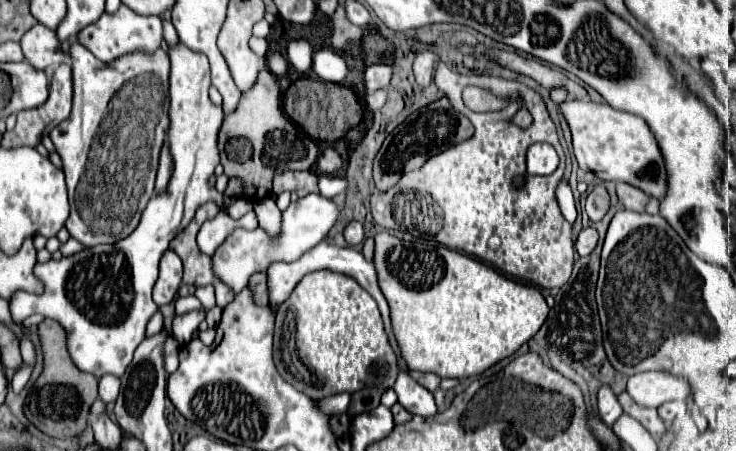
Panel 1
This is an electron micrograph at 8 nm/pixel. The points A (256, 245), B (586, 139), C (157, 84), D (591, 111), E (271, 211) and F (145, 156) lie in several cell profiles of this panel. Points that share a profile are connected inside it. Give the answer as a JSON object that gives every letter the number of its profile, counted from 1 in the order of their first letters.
{"A":1,"B":2,"C":3,"D":2,"E":4,"F":3}

